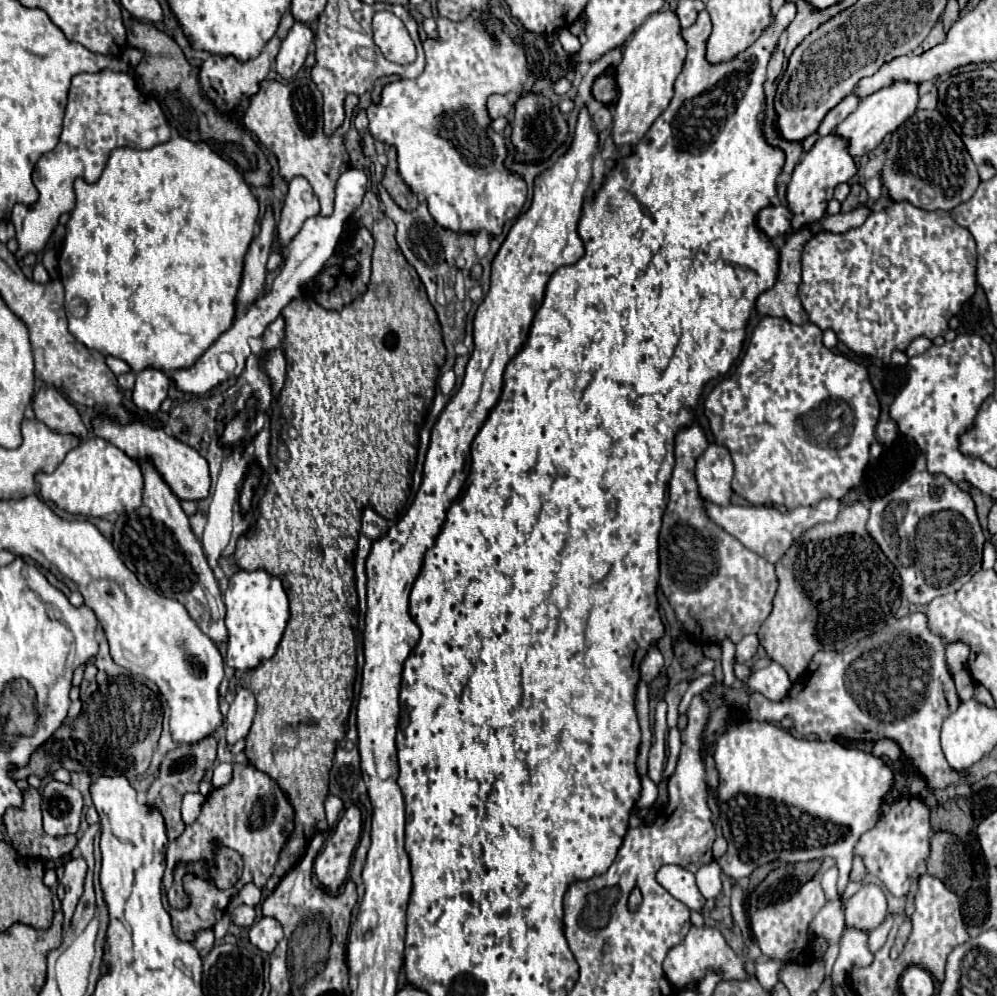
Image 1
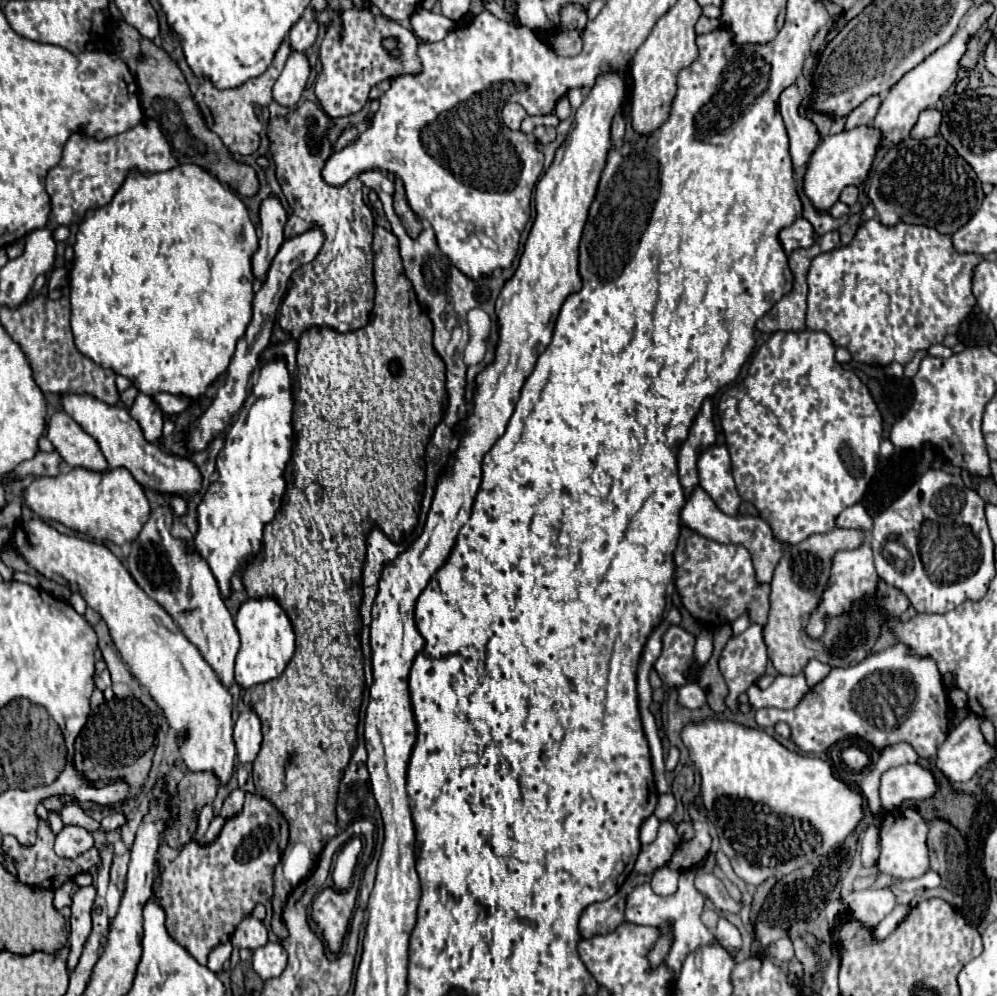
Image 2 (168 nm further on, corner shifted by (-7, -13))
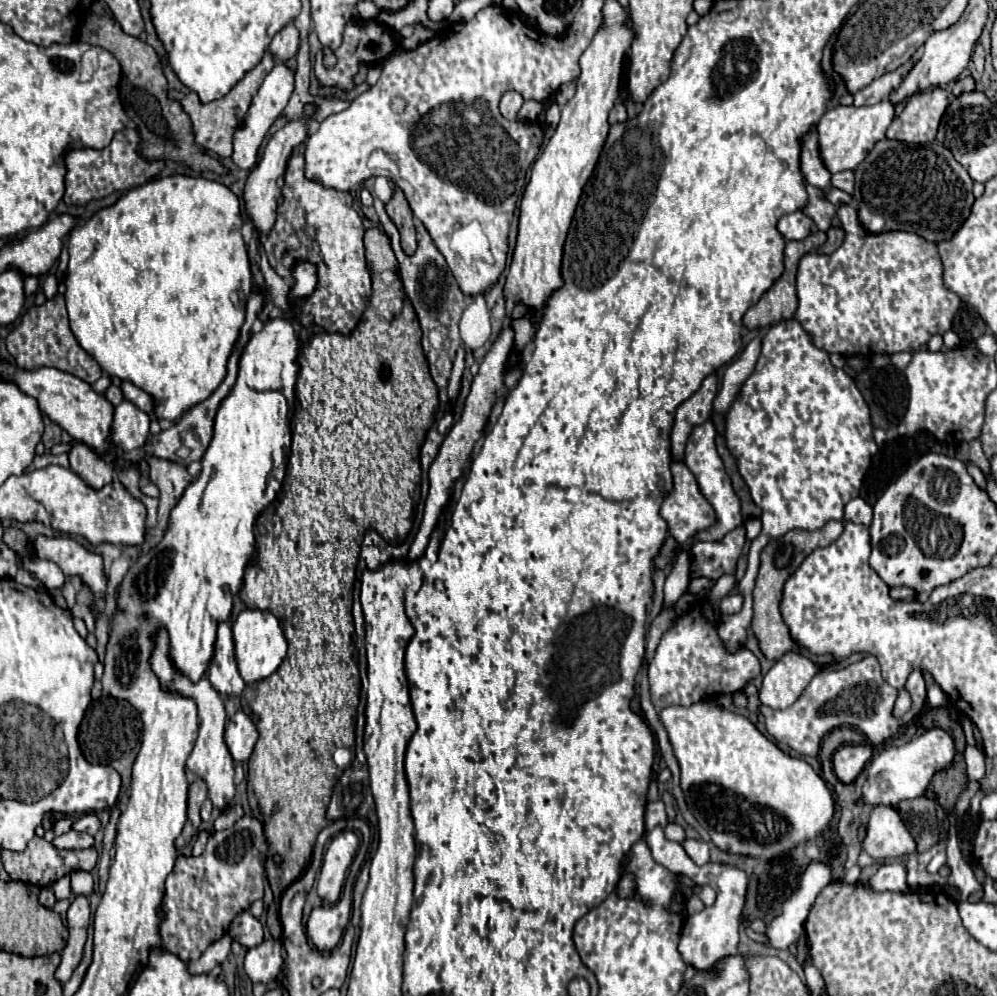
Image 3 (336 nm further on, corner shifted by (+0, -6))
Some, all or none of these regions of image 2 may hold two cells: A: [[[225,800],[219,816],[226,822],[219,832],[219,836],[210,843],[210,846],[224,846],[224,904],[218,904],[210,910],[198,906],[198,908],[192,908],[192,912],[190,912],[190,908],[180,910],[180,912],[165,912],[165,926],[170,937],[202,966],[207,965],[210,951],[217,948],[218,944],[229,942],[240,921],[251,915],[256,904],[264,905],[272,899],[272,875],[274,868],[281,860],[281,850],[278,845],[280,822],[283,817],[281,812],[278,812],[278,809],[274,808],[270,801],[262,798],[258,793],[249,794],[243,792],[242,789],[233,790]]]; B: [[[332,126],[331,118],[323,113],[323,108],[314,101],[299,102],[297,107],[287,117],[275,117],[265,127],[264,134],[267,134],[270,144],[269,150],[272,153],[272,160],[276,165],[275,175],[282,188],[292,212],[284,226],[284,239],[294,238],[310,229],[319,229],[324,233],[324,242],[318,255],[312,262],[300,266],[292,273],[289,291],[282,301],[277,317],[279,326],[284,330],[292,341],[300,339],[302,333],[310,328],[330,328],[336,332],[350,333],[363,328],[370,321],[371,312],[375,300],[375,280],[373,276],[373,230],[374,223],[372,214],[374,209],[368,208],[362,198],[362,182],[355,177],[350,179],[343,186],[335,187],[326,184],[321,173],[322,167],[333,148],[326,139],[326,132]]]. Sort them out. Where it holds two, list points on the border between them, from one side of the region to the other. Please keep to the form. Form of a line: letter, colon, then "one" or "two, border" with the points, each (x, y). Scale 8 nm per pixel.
A: two, border (245, 793), (242, 809), (225, 820)
B: one

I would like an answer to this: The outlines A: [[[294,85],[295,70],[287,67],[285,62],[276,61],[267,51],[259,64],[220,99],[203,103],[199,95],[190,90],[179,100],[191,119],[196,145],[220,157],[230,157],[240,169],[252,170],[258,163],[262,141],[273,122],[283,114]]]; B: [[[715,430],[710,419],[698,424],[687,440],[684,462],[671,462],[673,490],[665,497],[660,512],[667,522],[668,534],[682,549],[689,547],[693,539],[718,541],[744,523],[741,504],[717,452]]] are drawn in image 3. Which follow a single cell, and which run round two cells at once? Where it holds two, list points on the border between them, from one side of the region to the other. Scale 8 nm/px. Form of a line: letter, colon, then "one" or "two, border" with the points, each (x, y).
A: two, border (276, 61), (252, 97), (243, 123), (234, 132), (233, 150), (230, 157)
B: two, border (684, 462), (715, 513), (713, 525), (696, 533), (694, 538)

